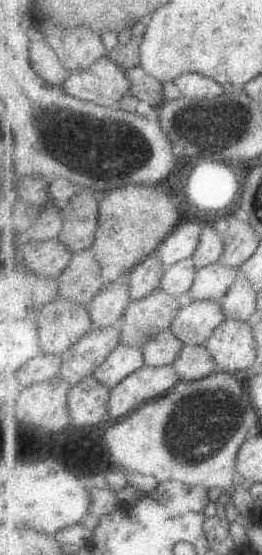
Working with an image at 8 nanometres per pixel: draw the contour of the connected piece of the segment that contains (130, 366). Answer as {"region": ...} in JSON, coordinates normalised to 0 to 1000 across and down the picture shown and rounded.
{"region":[[[462,622],[431,643],[370,668],[370,683],[401,690],[408,697],[462,694],[492,676],[519,672],[531,665],[561,659],[550,627],[492,625]]]}

